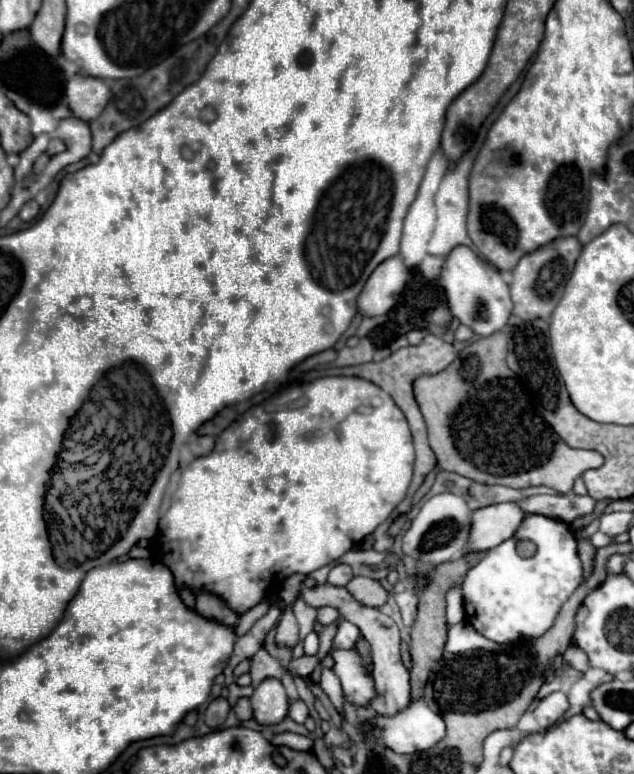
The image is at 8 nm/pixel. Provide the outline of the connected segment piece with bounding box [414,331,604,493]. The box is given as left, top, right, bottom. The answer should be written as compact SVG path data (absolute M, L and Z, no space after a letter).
M498 331L464 347L444 371L420 375L414 381L414 397L428 427L430 447L434 455L462 455L462 477L478 483L506 485L512 489L544 485L558 493L570 493L574 479L588 469L600 467L604 457L598 451L568 447L564 441L556 439L552 427L532 407L528 413L528 395L522 391L518 375L506 367L506 345L508 335Z

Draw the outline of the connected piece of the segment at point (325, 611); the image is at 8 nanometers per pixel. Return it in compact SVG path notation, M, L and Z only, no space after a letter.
M320 607L320 609L318 609L318 621L324 623L324 625L334 623L338 617L340 617L340 615L338 615L338 611L336 611L334 607Z

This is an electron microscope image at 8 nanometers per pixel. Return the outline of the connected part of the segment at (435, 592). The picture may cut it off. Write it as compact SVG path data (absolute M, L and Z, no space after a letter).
M460 557L456 561L448 561L448 563L440 563L430 571L430 581L428 585L418 591L418 613L410 631L410 657L412 657L412 669L410 669L410 685L412 685L412 695L414 697L422 697L422 689L424 683L428 679L428 671L430 665L442 655L444 643L446 643L446 601L444 595L448 591L448 587L452 587L454 583L462 583L466 571L470 569L470 563L466 557Z

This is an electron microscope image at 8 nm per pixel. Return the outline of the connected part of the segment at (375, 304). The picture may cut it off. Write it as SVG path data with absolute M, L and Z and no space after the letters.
M396 255L380 263L358 297L358 311L366 317L388 313L398 303L398 297L404 291L408 277L410 271L402 257Z

